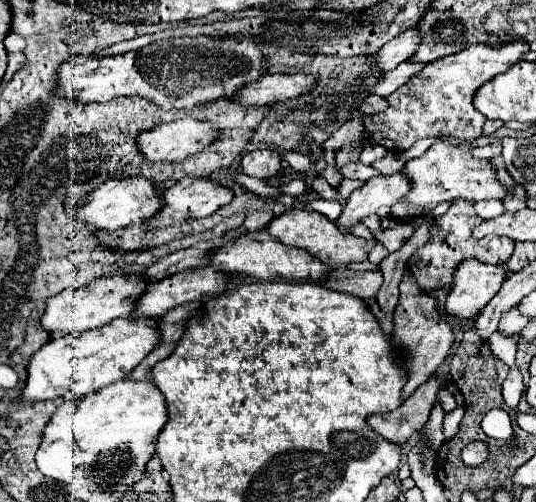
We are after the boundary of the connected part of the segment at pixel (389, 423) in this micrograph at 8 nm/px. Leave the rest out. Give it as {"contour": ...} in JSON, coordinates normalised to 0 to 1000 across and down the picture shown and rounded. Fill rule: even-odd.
{"contour":[[[806,749],[765,793],[757,793],[746,813],[720,825],[694,825],[687,845],[716,873],[750,884],[799,841],[802,817],[813,805],[817,777],[821,757],[817,749]]]}

